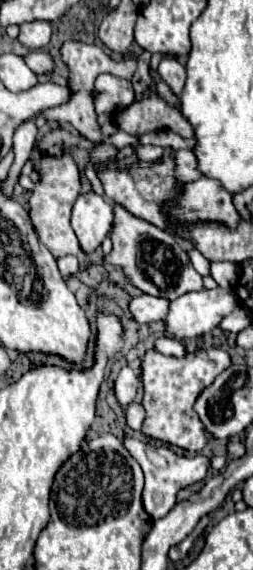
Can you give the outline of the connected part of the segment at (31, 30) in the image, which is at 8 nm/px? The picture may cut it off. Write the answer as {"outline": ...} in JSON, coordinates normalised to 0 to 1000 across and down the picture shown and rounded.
{"outline":[[[130,37],[75,47],[75,72],[115,86],[170,86],[202,72],[202,44],[186,37]]]}

